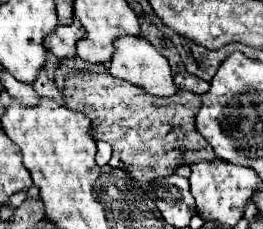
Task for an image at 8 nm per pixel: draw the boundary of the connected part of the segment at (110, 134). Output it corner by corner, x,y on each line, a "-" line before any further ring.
71,69
65,79
65,105
69,109
83,111
91,123
93,123
93,137
99,141
107,141
113,147
113,155
121,159
121,163
127,167
129,175
137,179
139,183
153,181
157,177
171,175
177,165
187,165
199,159
213,159
215,151
209,147
209,143
197,133
195,129
195,115
201,107
201,97
193,91
177,91
171,97
155,97
147,91
141,91
141,87
133,87
133,83
125,83
123,79
113,79
109,73
87,73

